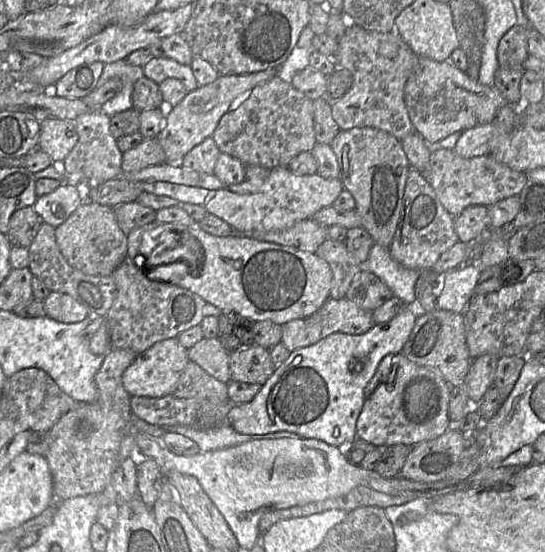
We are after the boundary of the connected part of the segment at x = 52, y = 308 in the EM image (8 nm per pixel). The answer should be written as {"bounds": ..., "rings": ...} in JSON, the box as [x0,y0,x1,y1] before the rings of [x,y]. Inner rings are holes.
{"bounds":[43,291,88,323],"rings":[[[51,291],[43,301],[46,316],[61,323],[76,323],[84,320],[88,309],[68,294]]]}

